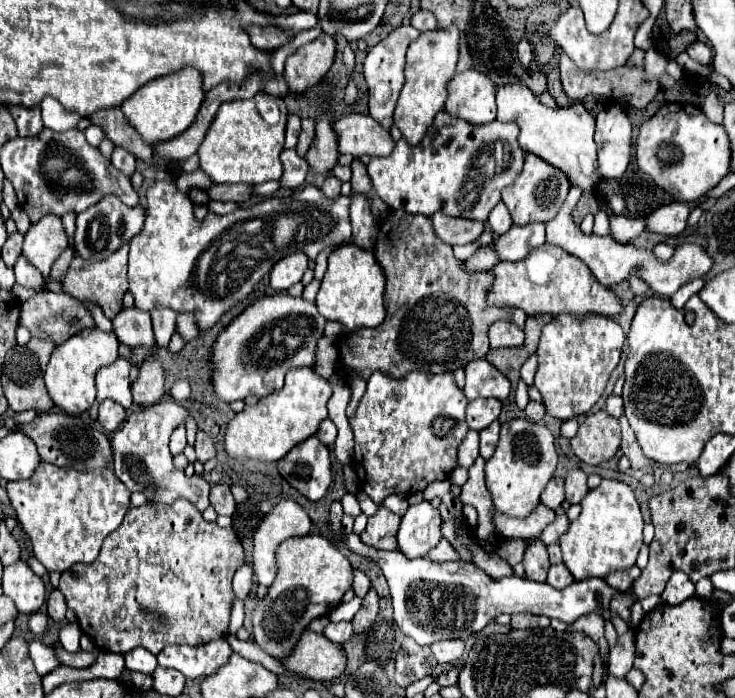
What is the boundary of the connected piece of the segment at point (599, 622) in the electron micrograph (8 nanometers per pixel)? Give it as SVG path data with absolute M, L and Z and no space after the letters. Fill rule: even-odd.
M590 614L590 616L578 618L578 620L570 626L570 630L582 630L582 632L586 632L586 634L600 646L600 650L604 650L604 660L606 660L606 664L608 664L608 650L610 650L610 646L608 646L606 638L604 638L604 618L602 618L602 616Z

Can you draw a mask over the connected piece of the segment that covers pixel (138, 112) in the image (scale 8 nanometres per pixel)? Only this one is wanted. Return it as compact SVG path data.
M182 68L178 72L166 74L156 78L154 82L148 82L140 90L136 90L124 104L122 112L130 120L130 124L138 130L138 134L144 138L146 144L156 146L158 142L166 142L178 132L184 132L198 114L198 108L202 106L206 92L202 88L202 74L196 68Z

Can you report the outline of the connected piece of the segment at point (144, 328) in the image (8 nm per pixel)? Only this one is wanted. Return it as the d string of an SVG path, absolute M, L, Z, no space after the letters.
M134 306L122 310L116 318L112 318L114 330L120 342L134 346L150 346L154 342L152 320L148 312L138 312Z

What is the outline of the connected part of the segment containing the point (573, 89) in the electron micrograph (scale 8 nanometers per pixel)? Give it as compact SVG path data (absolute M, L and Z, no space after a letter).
M634 50L634 54L630 56L628 64L614 68L614 70L606 70L606 72L582 72L564 52L560 54L560 74L562 74L562 86L566 90L566 94L572 100L582 100L586 94L600 94L606 98L614 98L614 100L622 100L628 98L628 104L636 106L636 108L644 108L648 102L652 102L652 98L656 96L656 92L660 90L660 82L654 78L646 80L646 72L644 72L644 52L642 50Z

